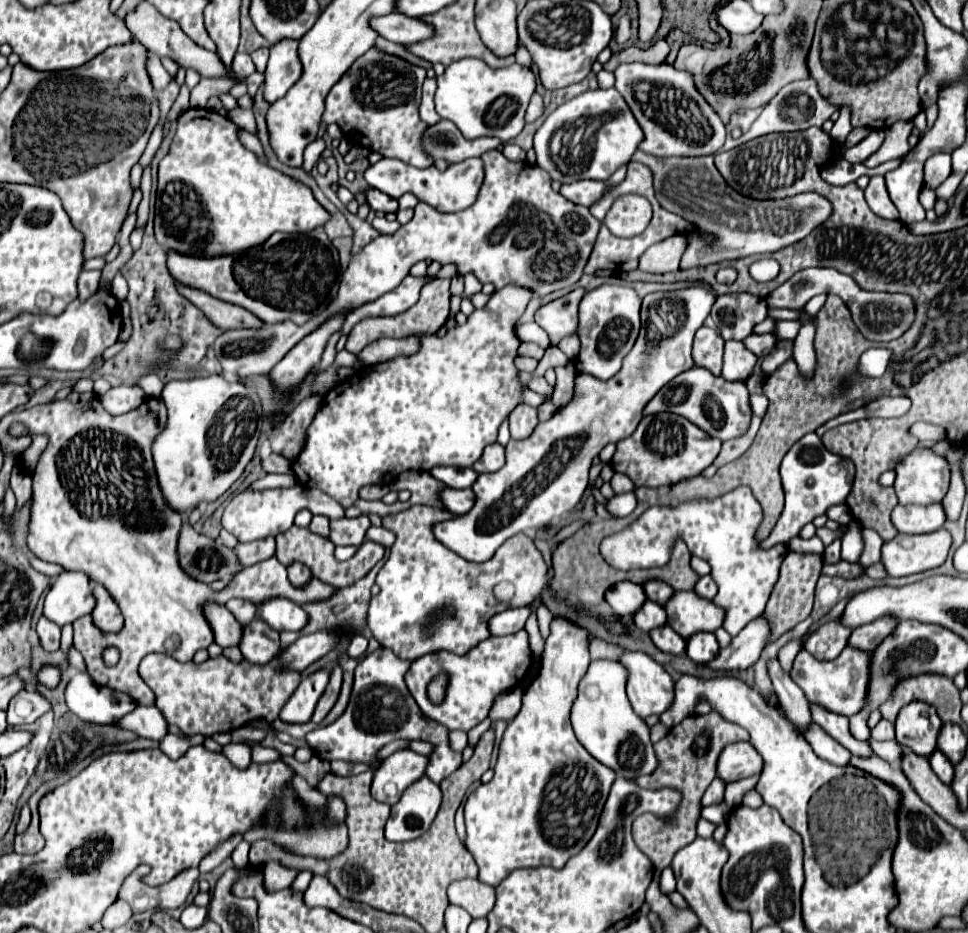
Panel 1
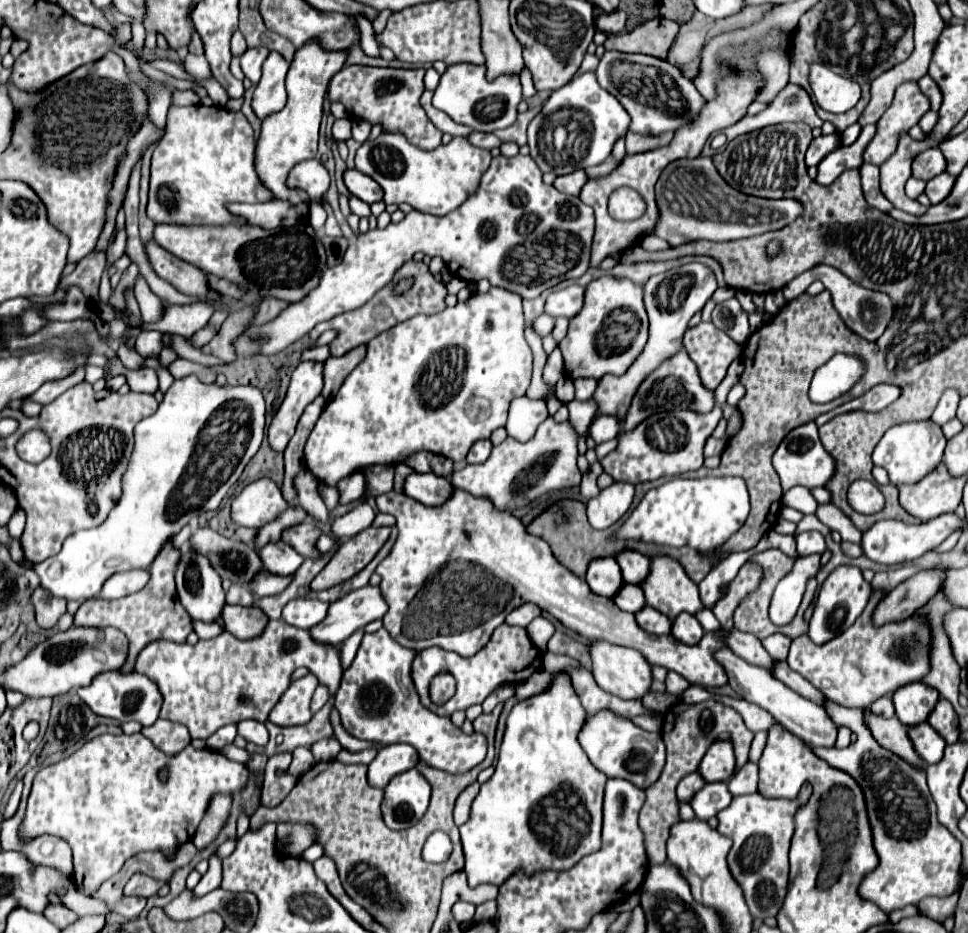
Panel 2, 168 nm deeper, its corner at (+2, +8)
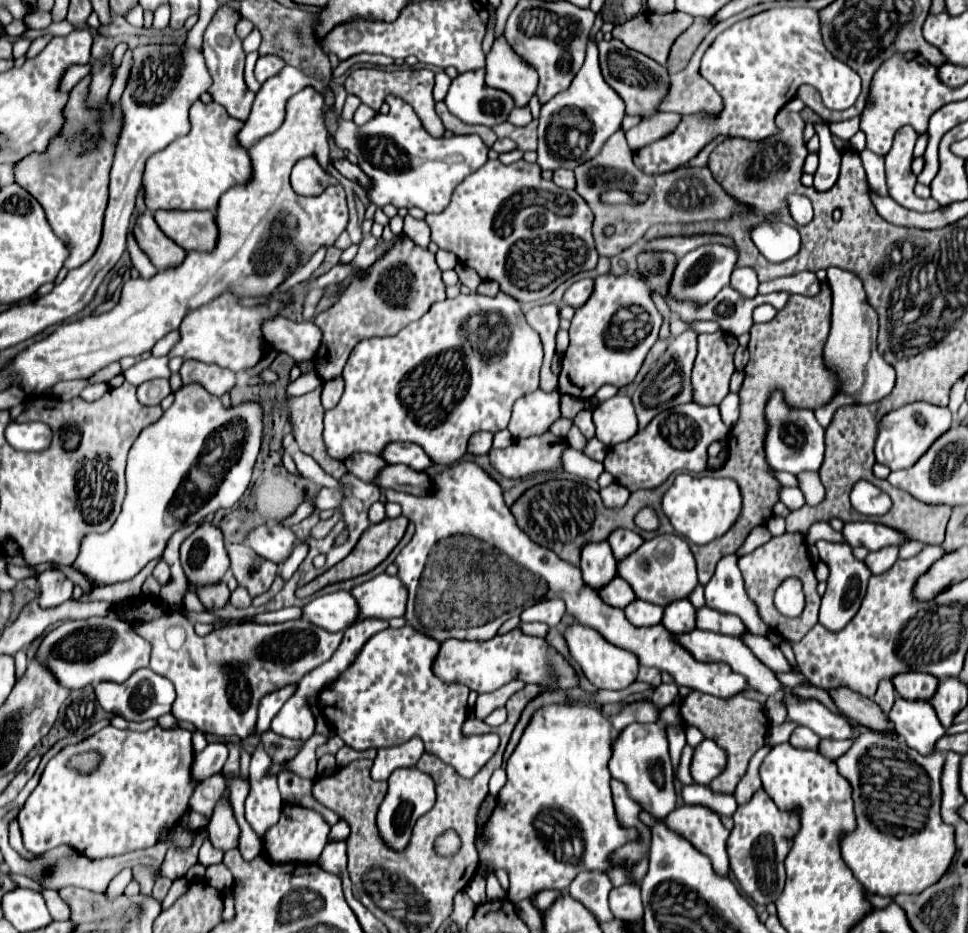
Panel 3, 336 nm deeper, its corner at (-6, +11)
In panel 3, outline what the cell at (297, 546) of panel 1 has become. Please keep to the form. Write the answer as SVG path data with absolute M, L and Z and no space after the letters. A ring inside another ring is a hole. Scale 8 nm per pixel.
M399 516L399 518L395 518L395 520L385 518L383 522L369 526L369 528L367 528L367 532L363 532L363 536L361 536L359 544L351 550L351 556L347 556L345 560L341 560L339 564L335 564L335 568L329 568L323 576L317 576L315 580L311 580L311 584L305 584L303 588L299 588L297 598L311 596L311 594L315 594L317 590L321 590L321 588L323 588L323 586L327 586L327 584L341 582L341 580L349 580L349 578L361 576L361 574L367 574L369 570L373 570L375 566L379 566L379 564L381 564L381 562L391 554L391 550L399 544L399 540L403 538L403 534L405 534L405 530L407 530L407 524L409 524L409 520L407 520L405 516Z

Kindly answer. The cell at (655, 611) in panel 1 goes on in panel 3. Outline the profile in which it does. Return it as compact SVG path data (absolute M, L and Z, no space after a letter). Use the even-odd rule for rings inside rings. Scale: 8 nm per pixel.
M619 576L615 580L611 580L611 584L605 584L603 588L599 588L597 594L605 600L605 604L617 606L617 608L625 608L631 600L635 600L631 586L625 580L621 580Z

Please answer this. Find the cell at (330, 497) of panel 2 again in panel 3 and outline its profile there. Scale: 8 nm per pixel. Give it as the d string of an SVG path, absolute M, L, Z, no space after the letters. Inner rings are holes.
M295 452L293 454L293 460L295 460L295 466L297 466L299 476L309 478L315 484L321 484L325 488L337 488L337 480L333 476L329 476L327 472L323 472L321 466L311 456L305 456L303 452Z

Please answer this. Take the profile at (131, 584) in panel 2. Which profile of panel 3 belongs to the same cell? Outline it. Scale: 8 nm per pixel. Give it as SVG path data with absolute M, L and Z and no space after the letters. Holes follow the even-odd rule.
M159 562L157 566L155 566L155 570L153 570L153 576L157 578L157 582L163 586L163 584L167 584L169 580L171 580L171 572L169 572L169 566L167 566L167 562Z

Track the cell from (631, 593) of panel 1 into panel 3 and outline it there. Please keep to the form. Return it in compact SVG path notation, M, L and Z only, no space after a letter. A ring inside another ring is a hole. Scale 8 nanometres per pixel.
M607 542L587 544L587 546L583 546L579 568L581 568L585 584L589 584L591 588L597 590L615 578L617 560Z

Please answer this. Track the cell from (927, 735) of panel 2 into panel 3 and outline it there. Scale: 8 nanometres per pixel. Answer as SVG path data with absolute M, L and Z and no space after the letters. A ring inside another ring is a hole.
M895 698L889 722L895 732L905 738L907 746L921 754L931 754L935 742L945 734L945 728L939 724L933 706L927 700Z

